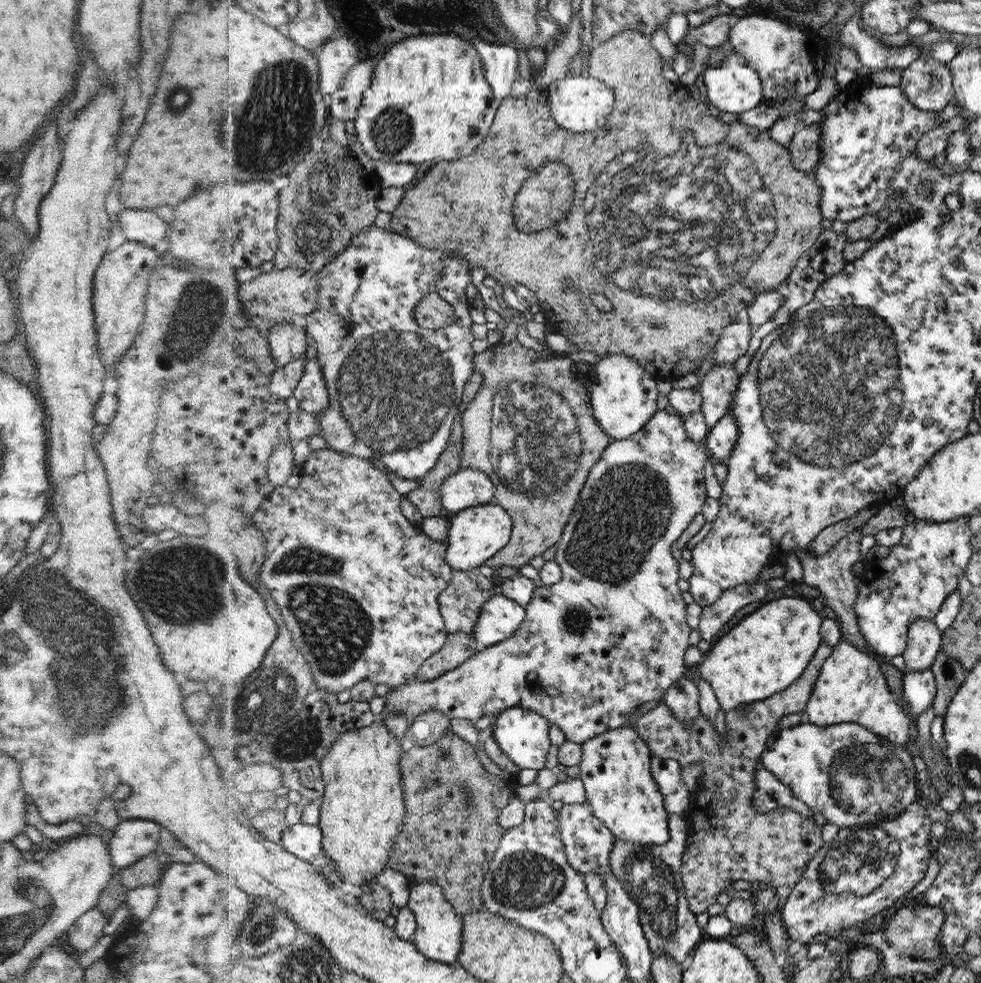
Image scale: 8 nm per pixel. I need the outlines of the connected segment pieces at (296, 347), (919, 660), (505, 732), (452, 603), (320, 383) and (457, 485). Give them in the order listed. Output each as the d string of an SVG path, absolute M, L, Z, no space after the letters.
M278 324L266 333L270 341L268 346L271 356L270 366L274 368L286 366L308 352L311 339L307 330L302 330L292 324Z
M916 619L907 632L907 648L902 654L906 669L914 672L930 670L935 654L941 650L941 635L932 619Z
M506 708L504 712L498 714L492 736L494 736L495 744L500 747L500 751L516 766L524 770L539 771L546 766L546 758L550 750L549 726L548 719L540 713L526 708Z
M456 570L450 586L439 596L447 631L473 634L483 604L498 594L499 587L490 578L477 571Z
M318 359L308 363L306 374L300 381L295 396L300 402L300 408L317 415L330 406L327 377Z
M463 468L459 474L445 480L442 494L445 508L457 515L469 508L493 502L495 498L495 484L492 482L489 474L477 468Z

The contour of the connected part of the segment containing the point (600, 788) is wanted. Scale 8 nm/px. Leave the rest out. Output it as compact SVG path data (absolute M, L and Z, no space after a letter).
M624 725L582 743L580 778L588 805L614 836L636 845L661 845L671 838L667 806L651 773L654 754L632 727Z

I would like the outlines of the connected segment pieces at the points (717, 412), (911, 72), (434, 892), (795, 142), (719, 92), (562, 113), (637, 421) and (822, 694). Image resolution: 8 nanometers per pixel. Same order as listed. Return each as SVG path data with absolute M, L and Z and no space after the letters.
M714 365L699 383L701 413L711 429L728 413L728 407L739 383L734 365Z
M924 51L905 69L901 69L899 87L916 108L938 112L948 106L953 90L949 64Z
M412 882L409 907L417 916L417 933L414 942L425 956L448 964L458 964L464 952L465 917L461 915L452 901L447 899L444 887L435 882Z
M812 123L795 131L787 151L796 168L811 173L820 160L821 125Z
M727 52L719 67L709 67L702 73L706 96L716 108L730 114L740 114L761 106L764 103L763 81L759 73L745 63L741 55Z
M567 76L556 80L546 89L552 118L573 133L592 132L598 129L614 110L615 91L596 77Z
M608 353L600 357L585 379L595 416L603 431L614 440L628 438L642 430L658 408L658 386L654 378L636 359L622 353Z
M840 642L833 647L829 657L823 662L818 682L814 684L812 696L805 711L809 722L815 725L856 723L872 730L872 733L888 742L904 747L910 738L910 722L894 694L888 689L888 678L880 671L877 659L866 656L864 651L848 643Z

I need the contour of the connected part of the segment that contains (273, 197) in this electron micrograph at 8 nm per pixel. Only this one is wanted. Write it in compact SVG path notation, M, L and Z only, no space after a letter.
M258 180L244 184L216 184L176 208L176 218L168 223L167 238L169 252L176 258L188 260L202 268L238 268L249 275L259 271L264 262L272 262L280 250L280 232L278 218L280 209L280 190L272 181Z

